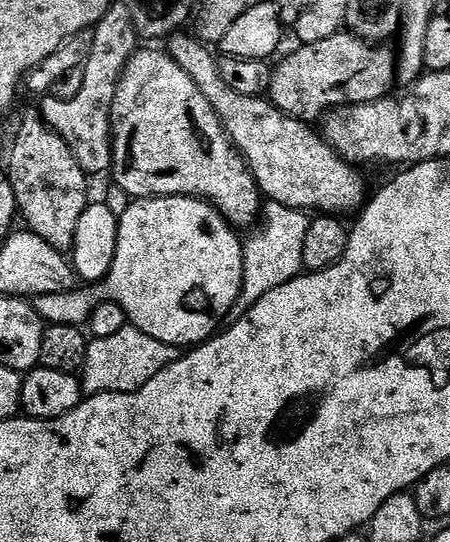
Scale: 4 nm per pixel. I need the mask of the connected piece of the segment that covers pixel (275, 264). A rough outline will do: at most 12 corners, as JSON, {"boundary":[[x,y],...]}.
{"boundary":[[272,201],[243,243],[241,292],[225,327],[298,277],[311,221]]}

